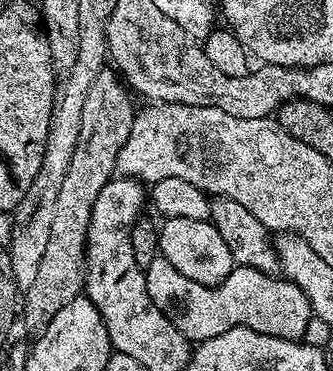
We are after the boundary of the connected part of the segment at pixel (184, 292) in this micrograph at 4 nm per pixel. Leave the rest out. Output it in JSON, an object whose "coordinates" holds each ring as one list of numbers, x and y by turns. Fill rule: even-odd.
{"coordinates":[[166,264,160,268,157,269,158,281,150,284,150,294,155,298,170,296,169,311,178,312,178,329,191,342,216,338,216,334,224,334,224,330,245,327,260,334,301,341,310,328,312,313,308,298,300,286,288,279,255,268,236,266,222,284,209,288,200,282,192,282,192,278,184,278,176,266]]}

